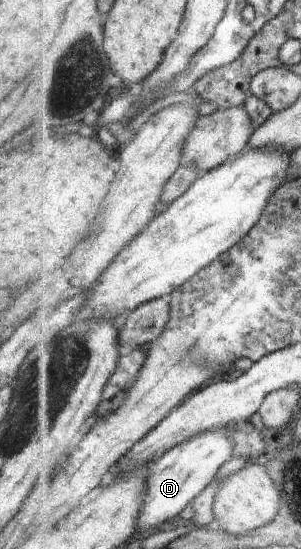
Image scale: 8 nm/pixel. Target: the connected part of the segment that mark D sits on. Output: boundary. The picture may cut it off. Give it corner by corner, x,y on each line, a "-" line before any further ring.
228,428
206,431
165,453
150,465
146,503
140,513
138,529
146,531
162,523
170,523
174,517
178,517
190,503
204,493
204,489
218,477
222,467
233,457
234,439

